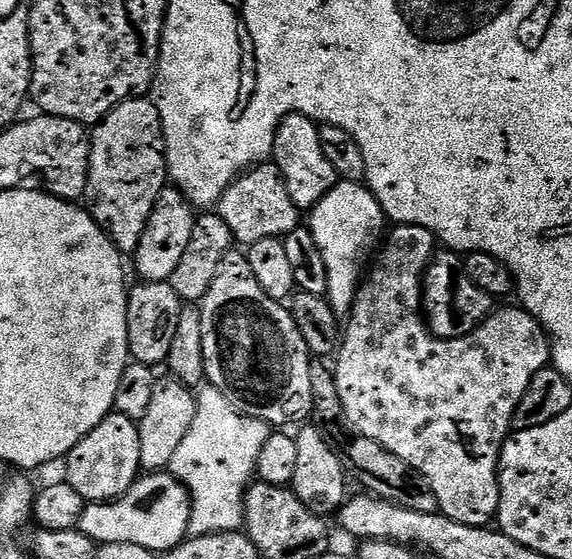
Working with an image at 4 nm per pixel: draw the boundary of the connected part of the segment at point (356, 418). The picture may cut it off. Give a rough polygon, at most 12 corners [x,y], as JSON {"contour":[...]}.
{"contour":[[390,227],[333,362],[346,425],[486,527],[551,340],[435,338],[429,228]]}

